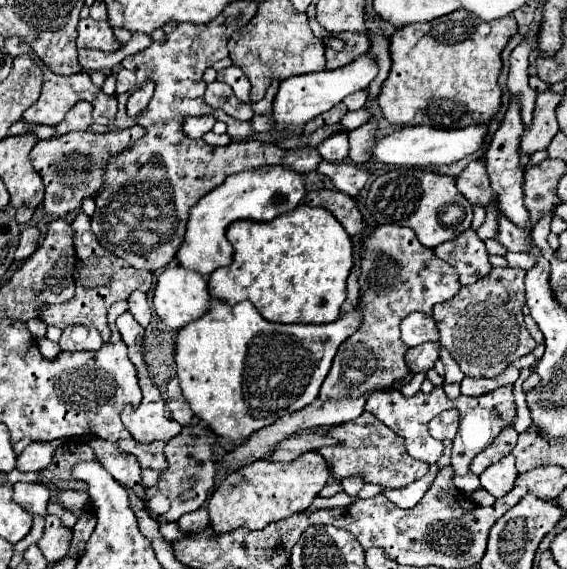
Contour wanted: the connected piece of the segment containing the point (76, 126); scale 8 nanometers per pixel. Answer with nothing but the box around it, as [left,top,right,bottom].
[53,102,95,136]

